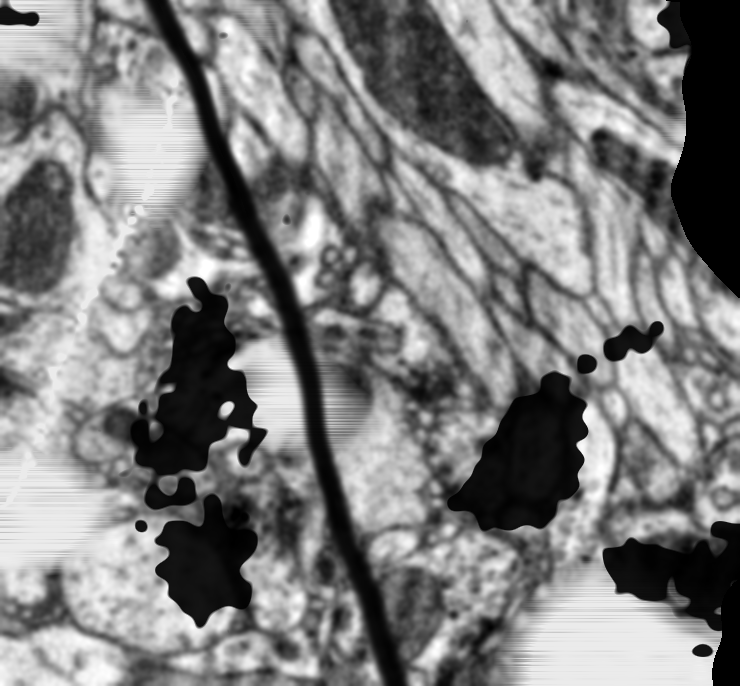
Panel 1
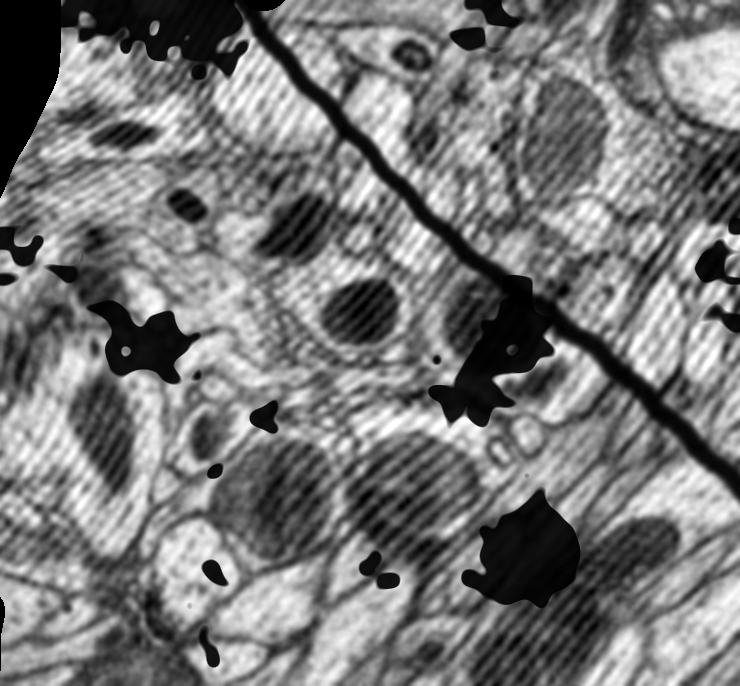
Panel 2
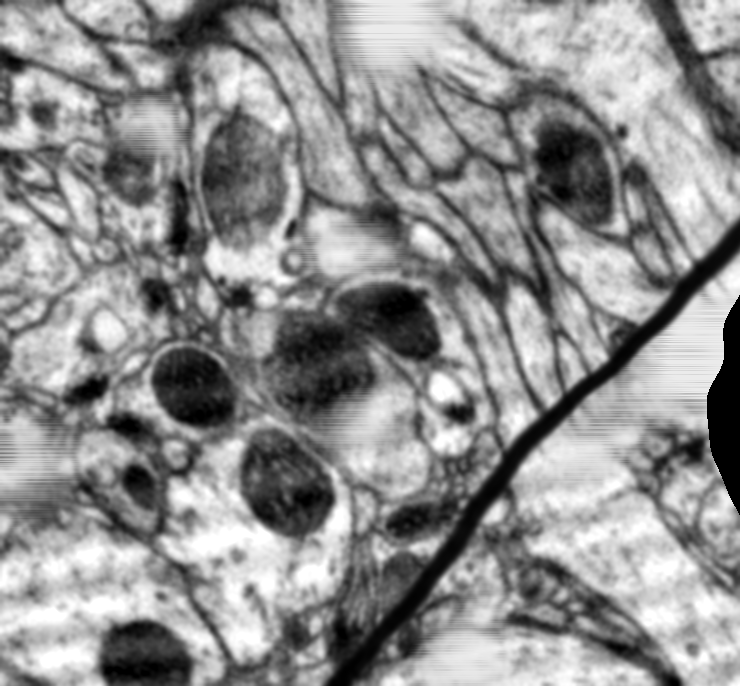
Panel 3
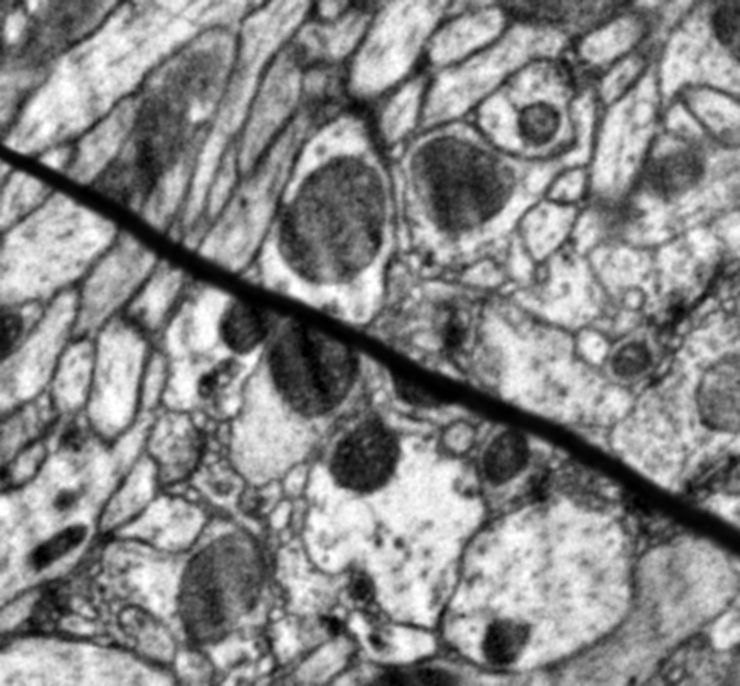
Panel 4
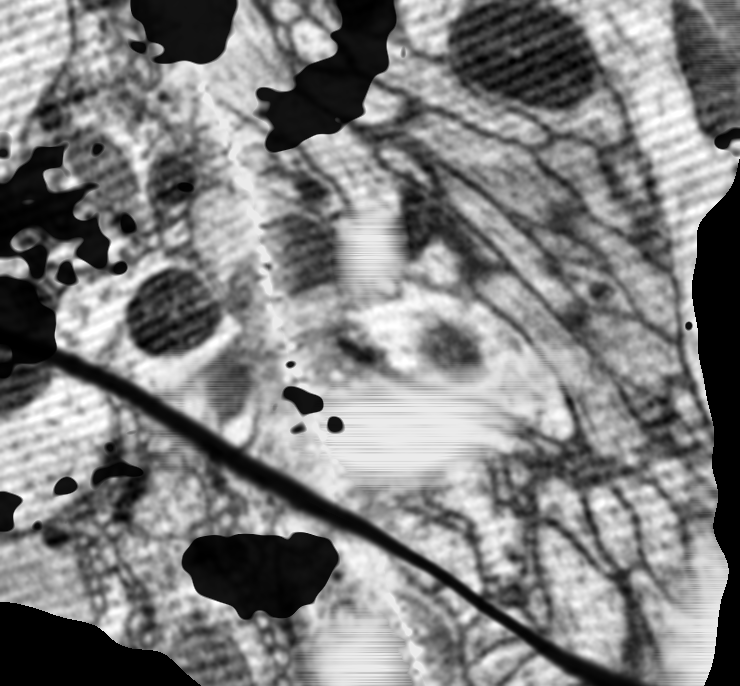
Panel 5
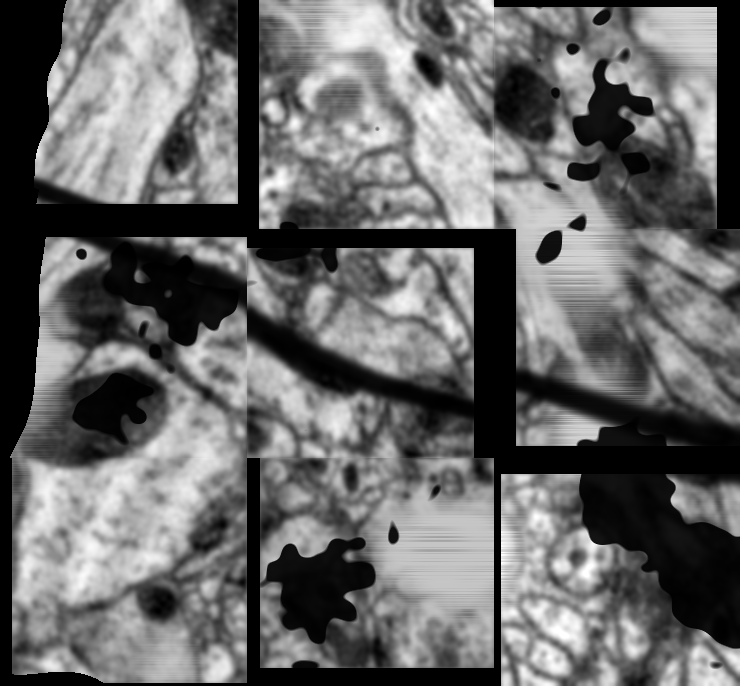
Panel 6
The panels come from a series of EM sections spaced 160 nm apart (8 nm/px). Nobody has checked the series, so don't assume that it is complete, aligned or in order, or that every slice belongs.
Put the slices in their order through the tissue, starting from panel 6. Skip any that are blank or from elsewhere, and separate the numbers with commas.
6, 5, 3, 4, 2, 1

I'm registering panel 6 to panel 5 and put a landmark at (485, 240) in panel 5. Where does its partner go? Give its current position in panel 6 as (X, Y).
(635, 345)

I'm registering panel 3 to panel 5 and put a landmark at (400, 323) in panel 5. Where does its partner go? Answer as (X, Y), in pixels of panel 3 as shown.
(239, 235)

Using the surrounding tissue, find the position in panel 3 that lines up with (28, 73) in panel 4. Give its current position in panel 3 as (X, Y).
(579, 55)

